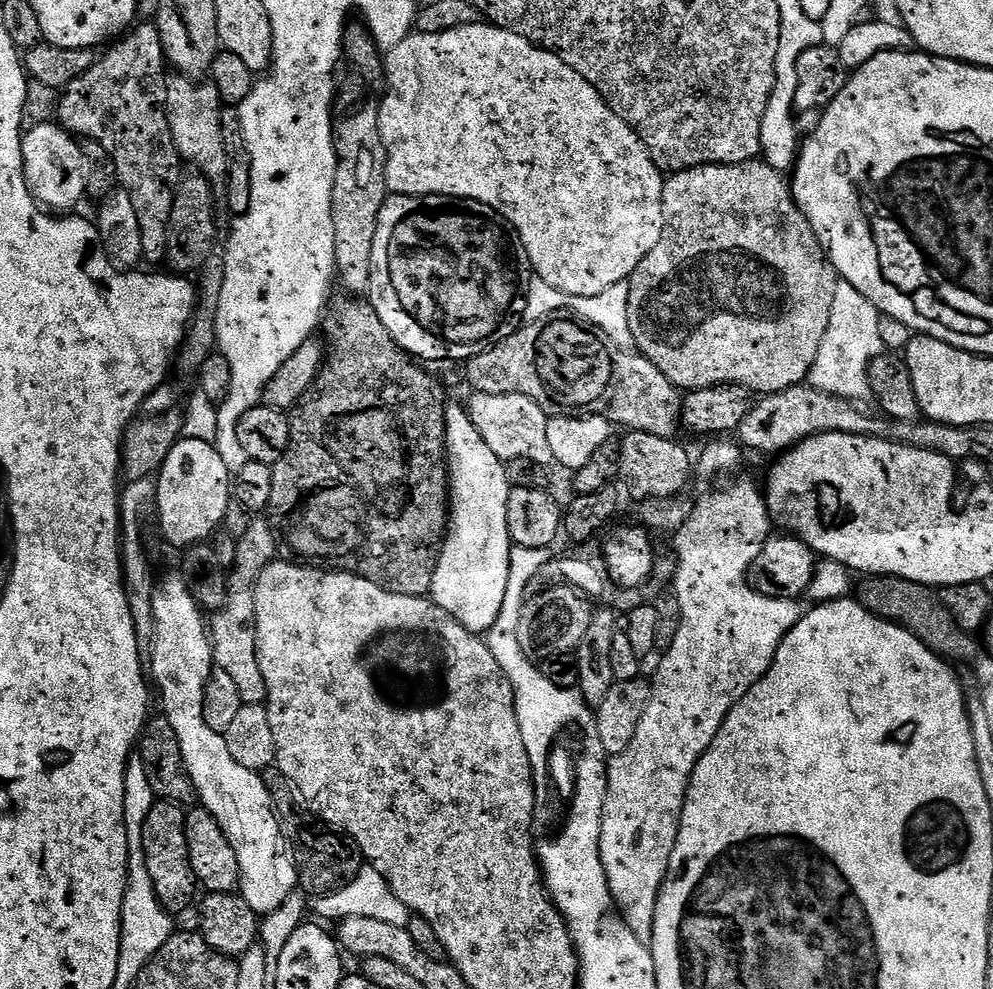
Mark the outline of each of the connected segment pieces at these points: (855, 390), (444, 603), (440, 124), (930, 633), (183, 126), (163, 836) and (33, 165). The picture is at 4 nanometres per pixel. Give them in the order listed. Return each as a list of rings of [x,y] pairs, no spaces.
[[[841,282],[834,290],[834,306],[830,306],[830,326],[826,326],[826,338],[818,346],[818,358],[814,358],[812,373],[807,383],[831,396],[841,396],[844,400],[864,402],[872,396],[868,381],[868,367],[886,349],[878,334],[878,322],[882,313],[870,303],[854,286]]]
[[[449,403],[446,407],[446,442],[444,447],[448,458],[448,475],[450,477],[450,523],[444,538],[444,547],[440,549],[440,561],[434,570],[430,596],[442,610],[446,610],[446,613],[450,614],[466,631],[471,634],[487,634],[490,626],[494,626],[494,622],[502,610],[502,598],[506,596],[506,582],[510,582],[510,554],[514,545],[510,538],[510,530],[506,526],[506,502],[510,491],[508,470],[505,461],[500,460],[498,454],[494,454],[494,450],[490,450],[490,446],[486,446],[486,442],[482,442],[482,434],[478,434],[478,426],[474,426],[467,407],[463,403]]]
[[[481,22],[470,26],[458,26],[454,30],[446,30],[438,34],[416,32],[407,36],[402,42],[398,42],[398,46],[394,46],[391,52],[387,53],[384,71],[386,73],[386,91],[380,102],[380,133],[388,155],[386,158],[386,182],[389,193],[398,196],[453,196],[455,200],[477,200],[490,206],[516,227],[516,233],[520,235],[522,246],[526,250],[529,262],[532,263],[533,273],[540,276],[542,282],[554,286],[554,290],[562,290],[566,294],[574,294],[578,298],[594,298],[594,294],[602,294],[602,290],[610,290],[610,286],[628,280],[634,274],[638,262],[642,262],[642,258],[646,258],[650,254],[650,250],[654,250],[654,246],[658,246],[658,238],[662,238],[662,230],[664,229],[662,190],[666,179],[665,173],[661,172],[654,162],[654,158],[648,152],[648,147],[641,142],[640,135],[626,121],[618,118],[618,114],[614,114],[614,110],[601,98],[598,90],[594,86],[590,86],[590,82],[586,82],[586,78],[582,78],[582,74],[578,74],[570,66],[566,66],[566,62],[562,62],[562,58],[558,58],[555,52],[547,52],[545,48],[539,48],[537,44],[532,44],[526,38],[505,28],[498,28],[491,22]]]
[[[873,576],[861,580],[864,581],[861,584],[859,581],[858,599],[866,610],[870,610],[878,618],[902,626],[945,661],[969,660],[972,662],[977,659],[976,644],[972,641],[975,639],[961,630],[958,622],[954,622],[948,607],[940,602],[939,595],[929,585],[910,582],[906,578],[897,576]]]
[[[183,74],[169,75],[167,81],[164,112],[168,115],[170,134],[181,161],[185,165],[193,164],[196,167],[193,169],[204,176],[213,189],[223,189],[228,179],[229,162],[226,142],[222,142],[222,110],[225,105],[220,102],[218,86]]]
[[[160,800],[150,810],[150,818],[146,818],[146,826],[142,830],[146,870],[150,870],[158,902],[162,902],[166,911],[173,914],[186,911],[191,906],[192,899],[194,904],[196,892],[198,893],[196,875],[190,866],[190,850],[186,846],[185,815],[185,809],[181,805]]]
[[[59,123],[31,125],[22,136],[22,162],[28,189],[37,204],[48,210],[72,210],[80,199],[85,199],[84,175],[81,171],[83,158],[77,137]]]

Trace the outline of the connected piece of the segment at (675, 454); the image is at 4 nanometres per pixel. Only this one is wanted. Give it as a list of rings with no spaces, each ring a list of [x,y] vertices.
[[[629,431],[623,441],[619,441],[619,479],[624,480],[630,495],[636,502],[649,500],[671,500],[679,497],[680,492],[688,484],[692,476],[694,460],[688,457],[688,452],[675,439],[650,434],[649,432]]]

